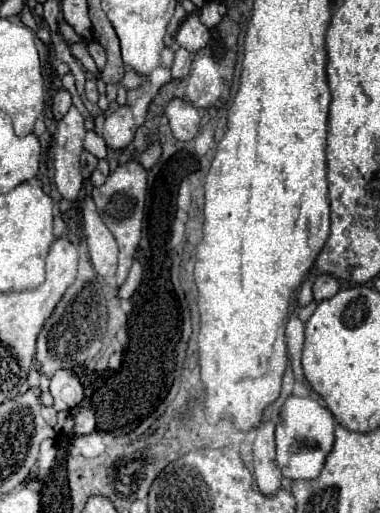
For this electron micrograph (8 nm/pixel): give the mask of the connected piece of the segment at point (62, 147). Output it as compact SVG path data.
M75 106L59 120L57 124L57 150L55 150L55 184L63 198L71 200L77 206L77 198L83 186L79 156L83 152L83 136L85 124L83 116Z

